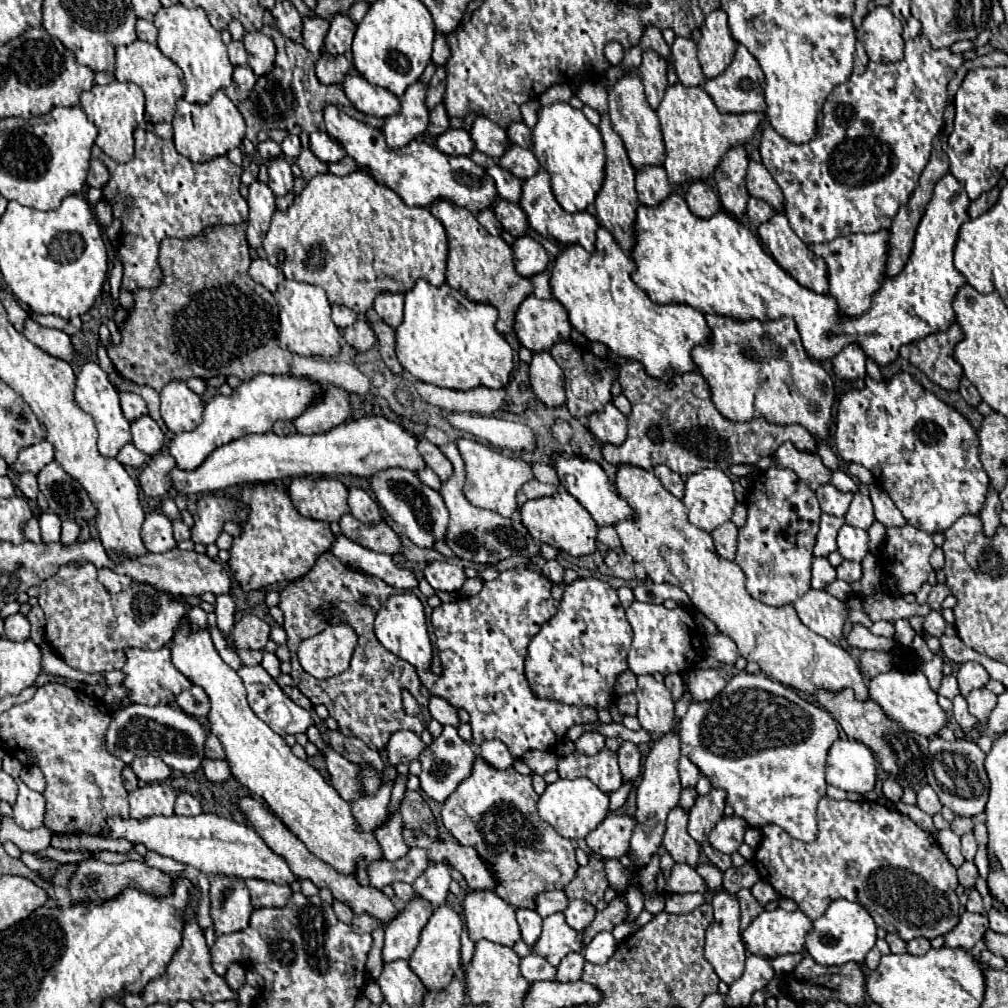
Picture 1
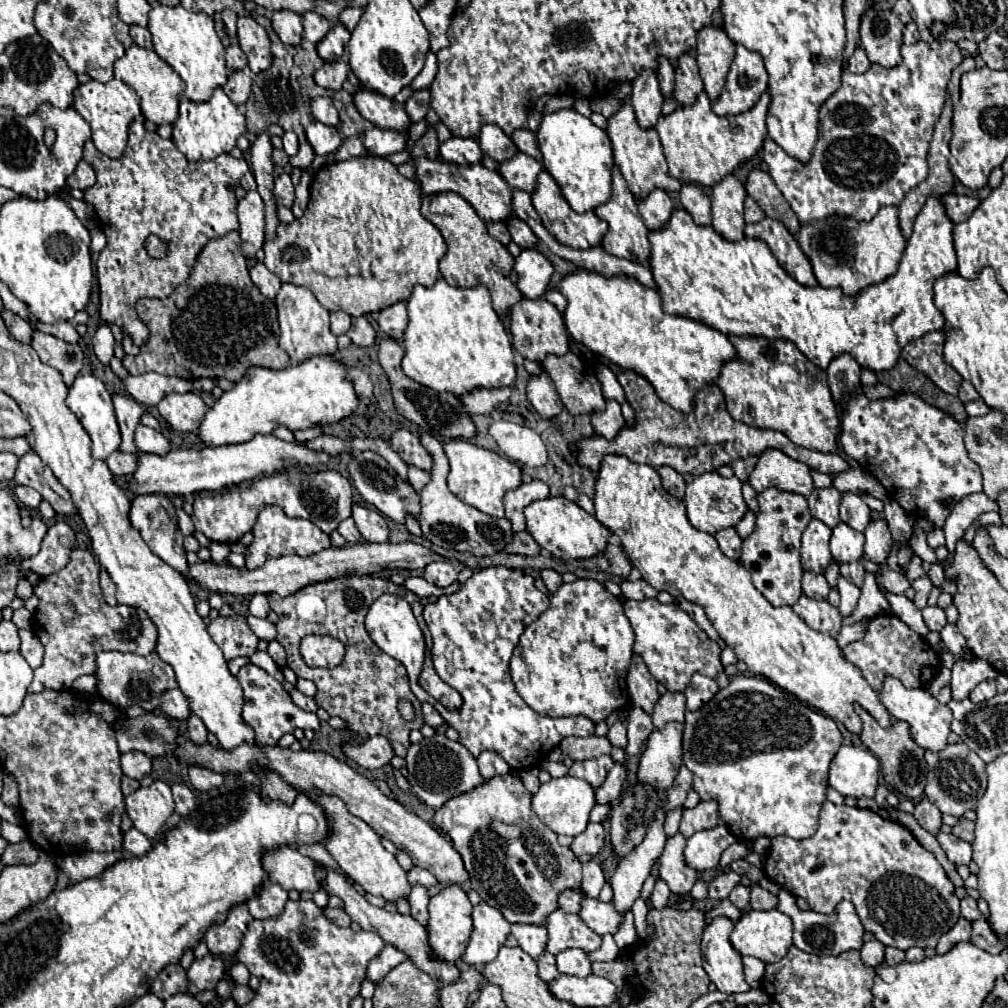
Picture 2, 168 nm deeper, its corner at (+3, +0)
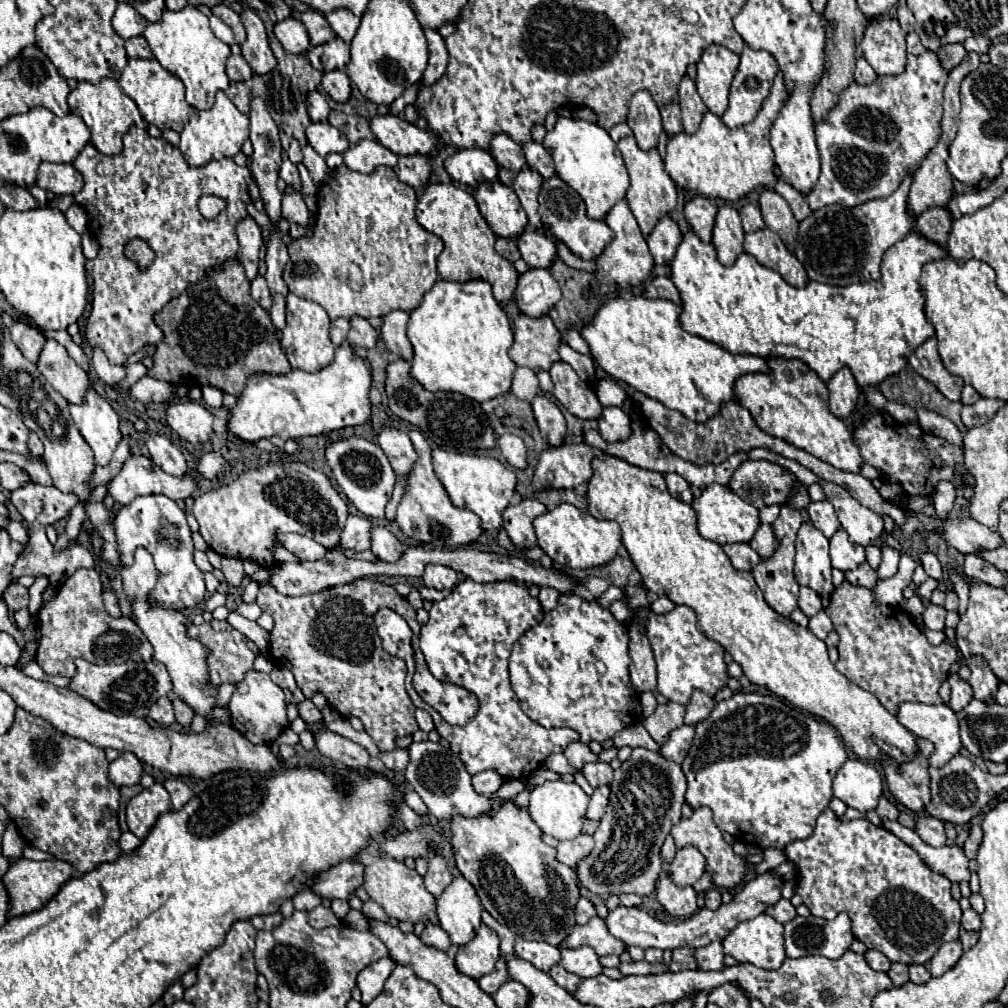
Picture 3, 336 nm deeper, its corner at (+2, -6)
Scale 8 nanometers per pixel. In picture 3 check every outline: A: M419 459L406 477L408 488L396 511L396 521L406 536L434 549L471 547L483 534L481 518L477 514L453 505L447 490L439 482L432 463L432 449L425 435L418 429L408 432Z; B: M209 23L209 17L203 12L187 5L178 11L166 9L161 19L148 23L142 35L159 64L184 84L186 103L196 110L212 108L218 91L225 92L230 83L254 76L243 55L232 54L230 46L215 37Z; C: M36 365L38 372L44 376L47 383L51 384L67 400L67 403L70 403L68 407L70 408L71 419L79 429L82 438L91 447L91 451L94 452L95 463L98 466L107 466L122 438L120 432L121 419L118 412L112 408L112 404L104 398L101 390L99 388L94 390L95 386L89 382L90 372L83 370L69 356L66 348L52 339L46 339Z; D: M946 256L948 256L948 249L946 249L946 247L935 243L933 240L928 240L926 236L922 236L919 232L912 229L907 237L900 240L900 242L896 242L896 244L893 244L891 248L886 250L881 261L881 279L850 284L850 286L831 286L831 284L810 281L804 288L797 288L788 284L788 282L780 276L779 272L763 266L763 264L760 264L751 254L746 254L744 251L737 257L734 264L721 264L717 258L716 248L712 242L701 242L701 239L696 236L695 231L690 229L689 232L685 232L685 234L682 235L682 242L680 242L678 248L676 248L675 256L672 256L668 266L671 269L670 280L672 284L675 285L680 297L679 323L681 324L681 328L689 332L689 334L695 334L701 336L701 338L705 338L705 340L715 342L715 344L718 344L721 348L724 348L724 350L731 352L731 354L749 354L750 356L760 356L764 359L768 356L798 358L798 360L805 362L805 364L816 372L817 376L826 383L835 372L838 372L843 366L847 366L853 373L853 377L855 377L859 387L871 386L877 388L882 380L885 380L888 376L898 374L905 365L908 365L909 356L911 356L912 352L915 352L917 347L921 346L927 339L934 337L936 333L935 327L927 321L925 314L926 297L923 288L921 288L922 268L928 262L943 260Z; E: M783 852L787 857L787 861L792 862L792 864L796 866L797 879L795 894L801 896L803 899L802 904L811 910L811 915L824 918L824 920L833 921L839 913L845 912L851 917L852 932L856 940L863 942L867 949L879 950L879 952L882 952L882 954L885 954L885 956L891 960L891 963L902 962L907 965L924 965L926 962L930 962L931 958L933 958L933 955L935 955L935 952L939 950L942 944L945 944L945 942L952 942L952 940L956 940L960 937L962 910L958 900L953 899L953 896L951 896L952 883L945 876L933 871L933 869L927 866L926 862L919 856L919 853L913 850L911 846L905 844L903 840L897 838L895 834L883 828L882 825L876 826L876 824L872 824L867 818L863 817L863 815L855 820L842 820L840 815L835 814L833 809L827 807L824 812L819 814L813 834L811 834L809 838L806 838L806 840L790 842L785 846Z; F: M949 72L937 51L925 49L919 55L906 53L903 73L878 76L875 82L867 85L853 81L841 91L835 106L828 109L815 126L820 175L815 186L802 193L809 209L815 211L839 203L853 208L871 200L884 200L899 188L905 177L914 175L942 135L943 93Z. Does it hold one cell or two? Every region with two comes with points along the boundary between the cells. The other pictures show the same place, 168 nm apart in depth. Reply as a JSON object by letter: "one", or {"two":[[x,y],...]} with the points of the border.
{"A":"one","B":{"two":[[231,53],[225,63],[225,72],[230,82]]},"C":{"two":[[91,384],[86,389],[83,400],[80,403],[70,404]]},"D":"one","E":"one","F":"one"}

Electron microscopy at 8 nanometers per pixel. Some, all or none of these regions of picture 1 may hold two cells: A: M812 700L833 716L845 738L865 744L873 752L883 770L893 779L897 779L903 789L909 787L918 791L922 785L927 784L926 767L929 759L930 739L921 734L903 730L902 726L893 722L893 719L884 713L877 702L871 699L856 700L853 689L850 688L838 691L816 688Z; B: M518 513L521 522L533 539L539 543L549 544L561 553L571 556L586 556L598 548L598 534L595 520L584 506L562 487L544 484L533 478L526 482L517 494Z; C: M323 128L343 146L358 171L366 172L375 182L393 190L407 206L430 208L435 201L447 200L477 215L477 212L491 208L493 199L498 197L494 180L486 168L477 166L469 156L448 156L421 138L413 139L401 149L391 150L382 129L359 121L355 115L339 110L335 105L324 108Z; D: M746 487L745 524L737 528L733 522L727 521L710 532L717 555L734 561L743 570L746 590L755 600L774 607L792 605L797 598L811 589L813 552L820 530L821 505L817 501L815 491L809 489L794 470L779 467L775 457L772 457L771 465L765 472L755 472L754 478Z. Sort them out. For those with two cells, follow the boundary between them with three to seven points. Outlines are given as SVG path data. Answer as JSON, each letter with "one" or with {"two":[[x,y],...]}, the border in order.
{"A":"one","B":{"two":[[560,487],[551,495],[527,499],[518,507]]},"C":"one","D":{"two":[[738,528],[736,544],[734,560]]}}

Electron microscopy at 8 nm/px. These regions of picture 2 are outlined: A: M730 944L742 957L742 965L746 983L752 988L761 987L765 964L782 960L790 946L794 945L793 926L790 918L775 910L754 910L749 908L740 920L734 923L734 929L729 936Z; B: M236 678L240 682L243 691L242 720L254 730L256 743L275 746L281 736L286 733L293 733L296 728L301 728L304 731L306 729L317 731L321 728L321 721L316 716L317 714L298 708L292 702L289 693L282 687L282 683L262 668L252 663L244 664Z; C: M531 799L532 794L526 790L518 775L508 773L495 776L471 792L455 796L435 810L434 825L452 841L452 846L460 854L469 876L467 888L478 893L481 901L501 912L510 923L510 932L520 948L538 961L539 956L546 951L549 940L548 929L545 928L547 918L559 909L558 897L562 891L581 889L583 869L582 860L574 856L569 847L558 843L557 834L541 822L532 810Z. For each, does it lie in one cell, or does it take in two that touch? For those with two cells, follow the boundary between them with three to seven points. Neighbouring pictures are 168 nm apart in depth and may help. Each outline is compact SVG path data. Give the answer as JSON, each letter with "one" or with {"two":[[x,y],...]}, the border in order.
{"A":{"two":[[741,956],[745,954],[753,955],[765,963]]},"B":"one","C":{"two":[[510,924],[534,923],[544,926]]}}

